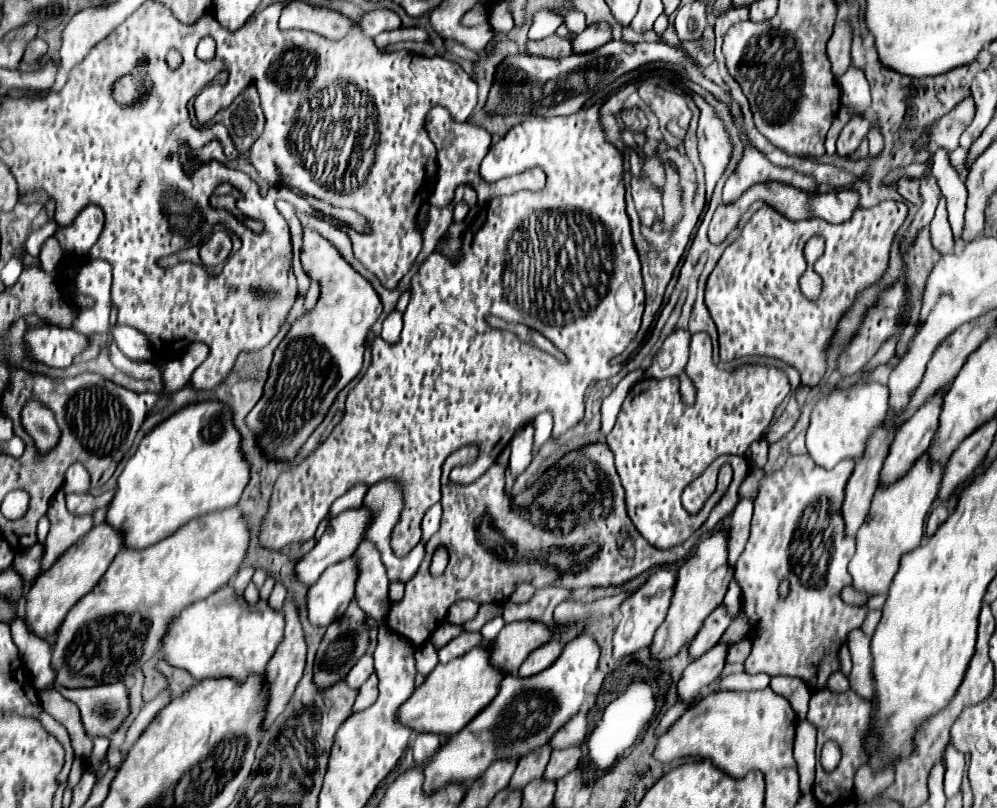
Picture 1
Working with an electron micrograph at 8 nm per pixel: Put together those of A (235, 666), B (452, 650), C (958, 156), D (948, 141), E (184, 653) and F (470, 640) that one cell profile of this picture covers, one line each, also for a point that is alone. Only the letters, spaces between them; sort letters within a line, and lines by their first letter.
A E
B F
C
D

